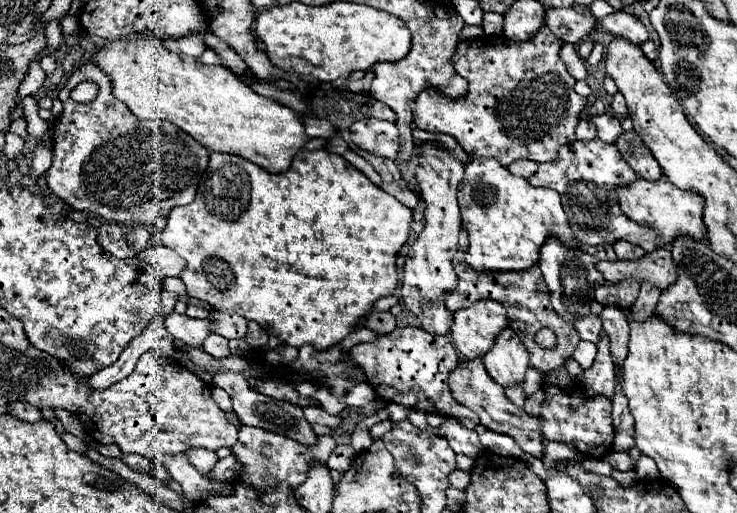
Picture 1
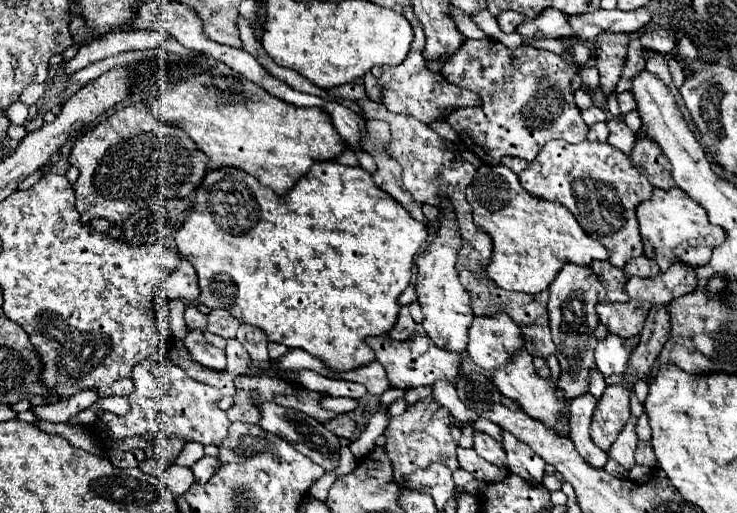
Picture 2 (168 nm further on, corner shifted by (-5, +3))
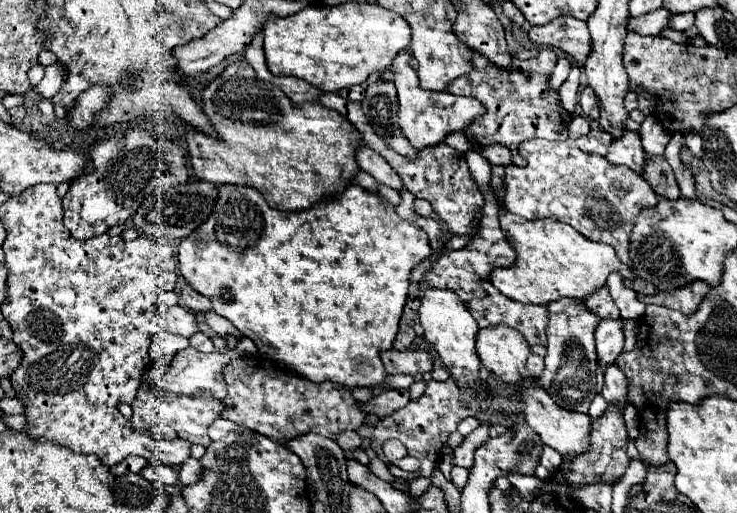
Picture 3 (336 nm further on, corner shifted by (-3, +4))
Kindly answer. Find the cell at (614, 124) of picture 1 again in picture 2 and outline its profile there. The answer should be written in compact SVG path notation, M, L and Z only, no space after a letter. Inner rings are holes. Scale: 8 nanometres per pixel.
M619 118L609 120L609 122L607 122L607 126L609 126L609 130L611 130L611 134L609 134L609 140L607 140L607 142L609 142L613 148L617 148L619 152L623 152L623 154L631 156L633 144L635 144L635 140L637 140L635 132L633 132L633 130L623 122L623 120L619 120Z

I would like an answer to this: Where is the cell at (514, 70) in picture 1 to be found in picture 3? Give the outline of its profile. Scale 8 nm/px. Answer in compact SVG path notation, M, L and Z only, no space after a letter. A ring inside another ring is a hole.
M471 51L471 71L467 75L461 75L459 79L453 79L447 85L447 91L453 95L467 95L475 97L485 105L485 115L475 119L465 129L467 141L479 147L485 145L503 145L513 153L515 165L525 165L525 159L519 155L519 145L527 139L543 137L543 139L555 139L565 141L569 135L569 123L571 115L561 105L557 91L547 91L547 81L541 81L537 75L519 73L513 65L511 71L499 71L499 67L491 67L483 55L475 55Z

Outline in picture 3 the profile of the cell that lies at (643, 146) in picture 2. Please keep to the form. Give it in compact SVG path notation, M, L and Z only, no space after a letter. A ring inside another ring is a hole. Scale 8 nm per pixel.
M647 155L643 165L643 179L653 187L653 191L667 199L679 199L679 185L675 173L665 157Z

